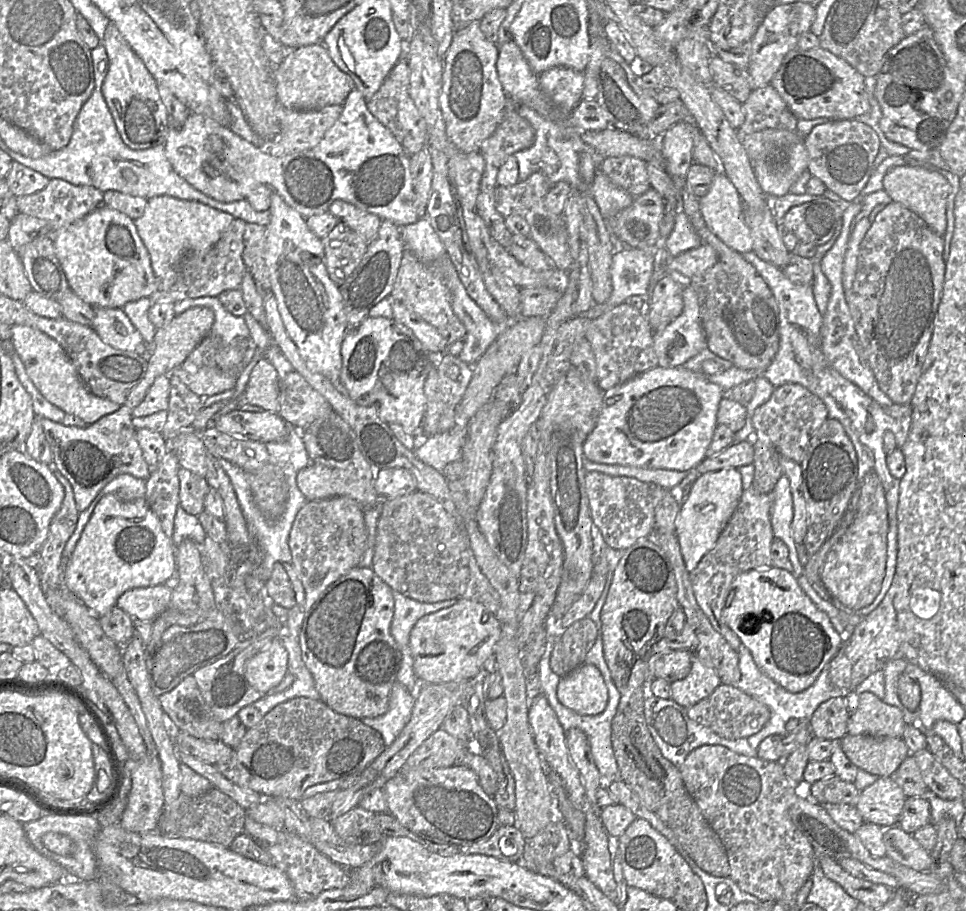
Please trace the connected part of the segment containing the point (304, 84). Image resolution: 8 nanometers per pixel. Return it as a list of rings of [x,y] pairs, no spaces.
[[[323,44],[302,46],[289,51],[274,70],[273,80],[278,103],[291,110],[311,111],[342,105],[347,95],[355,89],[353,80],[335,65]]]

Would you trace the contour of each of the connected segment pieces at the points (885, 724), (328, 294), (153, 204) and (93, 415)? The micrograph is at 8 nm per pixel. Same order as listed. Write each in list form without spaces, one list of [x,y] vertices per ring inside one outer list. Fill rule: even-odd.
[[[871,692],[859,695],[859,703],[847,722],[847,734],[902,738],[907,724],[899,708],[886,704]]]
[[[271,195],[271,218],[266,226],[264,260],[285,329],[307,367],[329,379],[339,380],[342,367],[341,345],[347,334],[342,295],[329,277],[324,247],[307,226],[306,219],[282,197]]]
[[[163,195],[149,199],[143,215],[137,220],[134,220],[134,223],[150,255],[154,274],[159,280],[164,278],[170,270],[175,270],[180,260],[187,254],[204,254],[209,251],[218,242],[233,220],[234,217],[229,213],[217,210],[200,202],[180,200]]]
[[[12,326],[11,341],[35,387],[51,404],[65,413],[78,416],[91,425],[120,408],[121,405],[91,393],[60,344],[45,333],[29,326]]]

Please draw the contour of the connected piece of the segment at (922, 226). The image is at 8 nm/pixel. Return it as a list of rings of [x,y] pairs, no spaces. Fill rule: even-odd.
[[[891,201],[876,216],[874,222],[865,234],[860,243],[858,266],[853,285],[845,293],[845,298],[849,306],[851,316],[854,321],[855,330],[862,348],[863,361],[872,369],[874,376],[882,389],[895,404],[911,404],[918,381],[921,376],[922,367],[925,362],[929,344],[931,341],[934,321],[942,297],[945,280],[946,263],[943,259],[944,240],[942,236],[934,233],[925,221],[915,212],[906,208],[902,204]]]

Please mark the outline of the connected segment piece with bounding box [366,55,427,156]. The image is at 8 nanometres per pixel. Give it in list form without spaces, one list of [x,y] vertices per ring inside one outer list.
[[[405,55],[391,69],[379,90],[366,100],[368,111],[394,135],[409,156],[427,145],[426,124],[409,95],[409,68]]]

